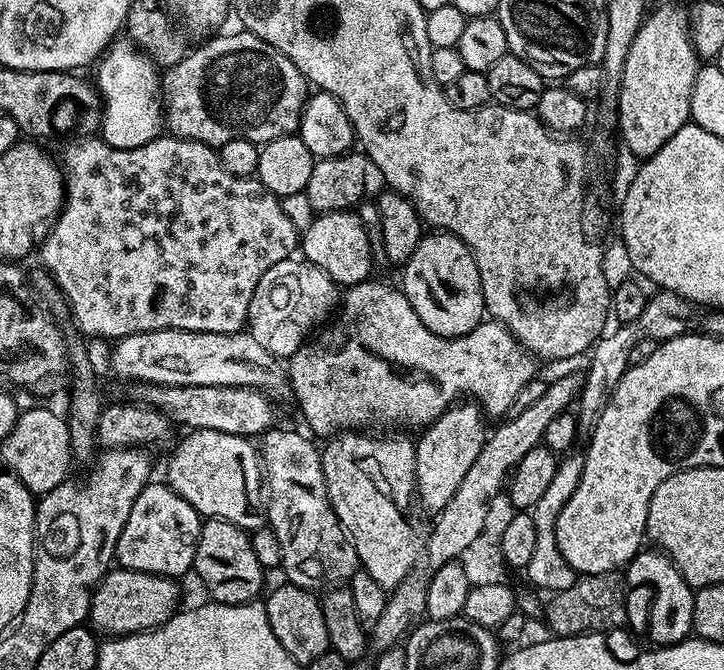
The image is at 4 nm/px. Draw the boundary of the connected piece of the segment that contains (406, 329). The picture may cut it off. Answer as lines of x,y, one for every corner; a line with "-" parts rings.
372,283
351,285
343,293
342,311
335,317
336,325
325,327
287,361
292,390
310,431
332,434
349,429
346,427
350,424
364,424
376,415
389,416
392,420
431,422
457,403
459,392
469,392
472,395
469,397
475,398
489,417
503,417
514,398
518,398
522,386
537,379
537,357
512,335
506,325
482,322
464,336
439,336
424,325
422,318
418,318
403,291
396,289
395,292
384,284

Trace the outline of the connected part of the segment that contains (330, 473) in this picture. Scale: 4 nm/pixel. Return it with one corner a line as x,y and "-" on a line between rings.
336,434
331,437
332,440
320,452
320,466
324,471
324,481
326,482
326,490
328,491
328,501
332,504
334,514
338,518
338,522
344,527
348,533
349,540
356,547
356,557
360,559
360,568
364,571
379,588
385,590
396,590
401,587
413,575
412,567
415,566
426,552
428,543
429,525
424,524
424,520
420,517
421,509
418,507
418,497
416,495
416,445
410,439
404,436
346,436
350,434

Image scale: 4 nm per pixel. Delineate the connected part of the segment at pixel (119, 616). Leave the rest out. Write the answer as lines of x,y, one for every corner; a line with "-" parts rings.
117,567
96,585
92,593
90,624
97,633
130,636
133,632
148,632
160,628
171,616
181,611
180,588
170,576
155,576
149,572
135,572

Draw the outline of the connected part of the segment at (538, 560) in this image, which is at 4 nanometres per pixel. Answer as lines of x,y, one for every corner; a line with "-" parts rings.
573,450
563,457
556,465
556,473
550,482
550,487
542,498
538,498
535,508
531,509
534,518
534,530
538,530
538,543
534,546
534,554
530,558
526,575
540,588
545,588
548,594
555,594
562,590
570,590
578,579
578,573
562,558
562,552
558,550
558,538
556,537
556,523
558,514
562,514
562,506
570,502
570,494
578,486
584,469
584,452

